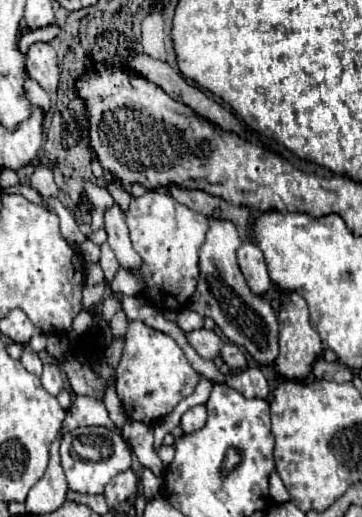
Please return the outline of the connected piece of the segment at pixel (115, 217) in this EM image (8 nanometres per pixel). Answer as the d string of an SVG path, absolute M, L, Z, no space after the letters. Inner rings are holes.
M113 205L111 209L105 211L105 231L109 235L107 243L115 251L117 261L125 269L139 267L141 265L141 257L131 247L131 239L129 239L129 229L127 229L127 223L125 223L125 215L123 215L123 209L119 205Z

